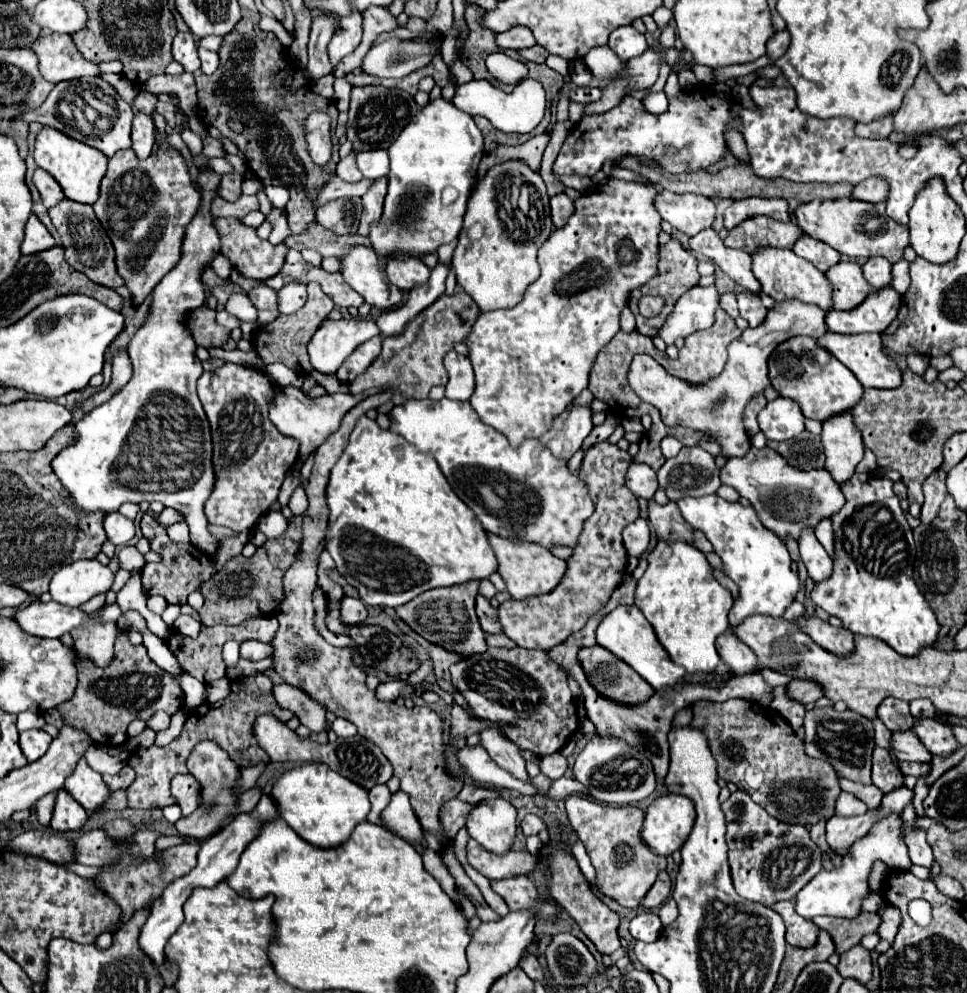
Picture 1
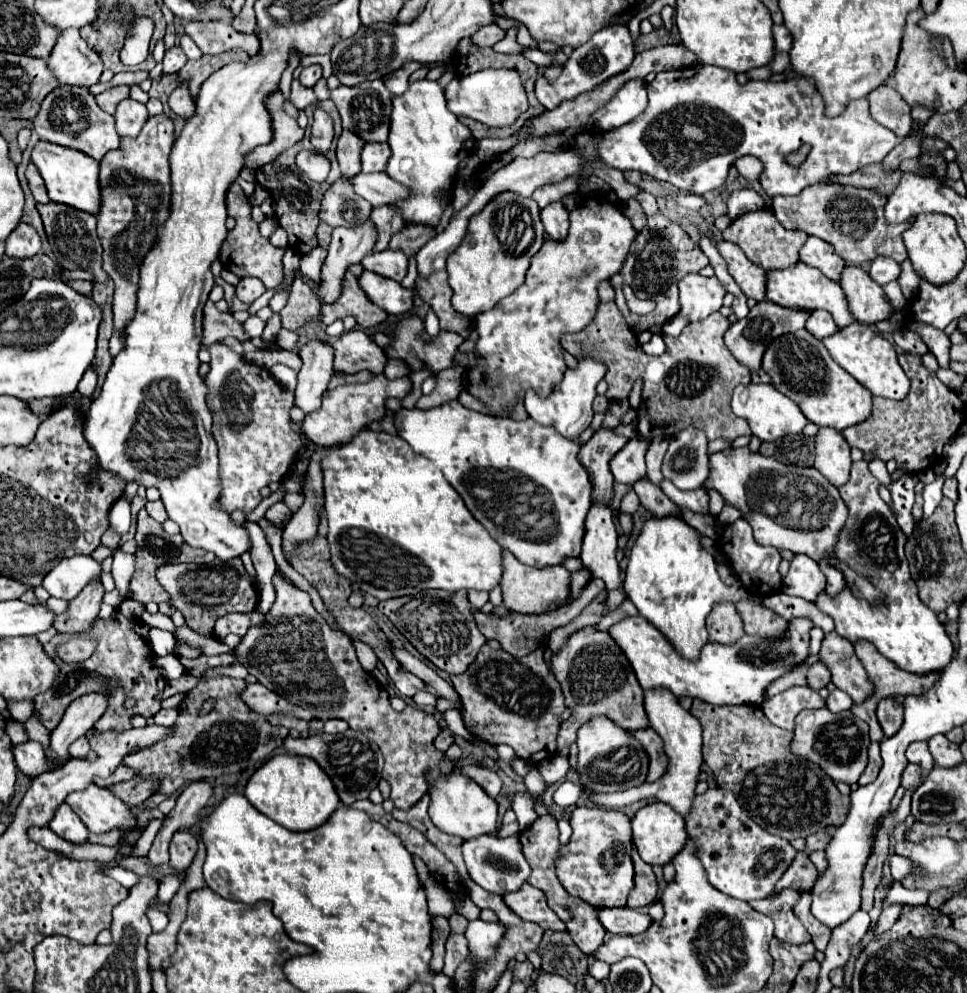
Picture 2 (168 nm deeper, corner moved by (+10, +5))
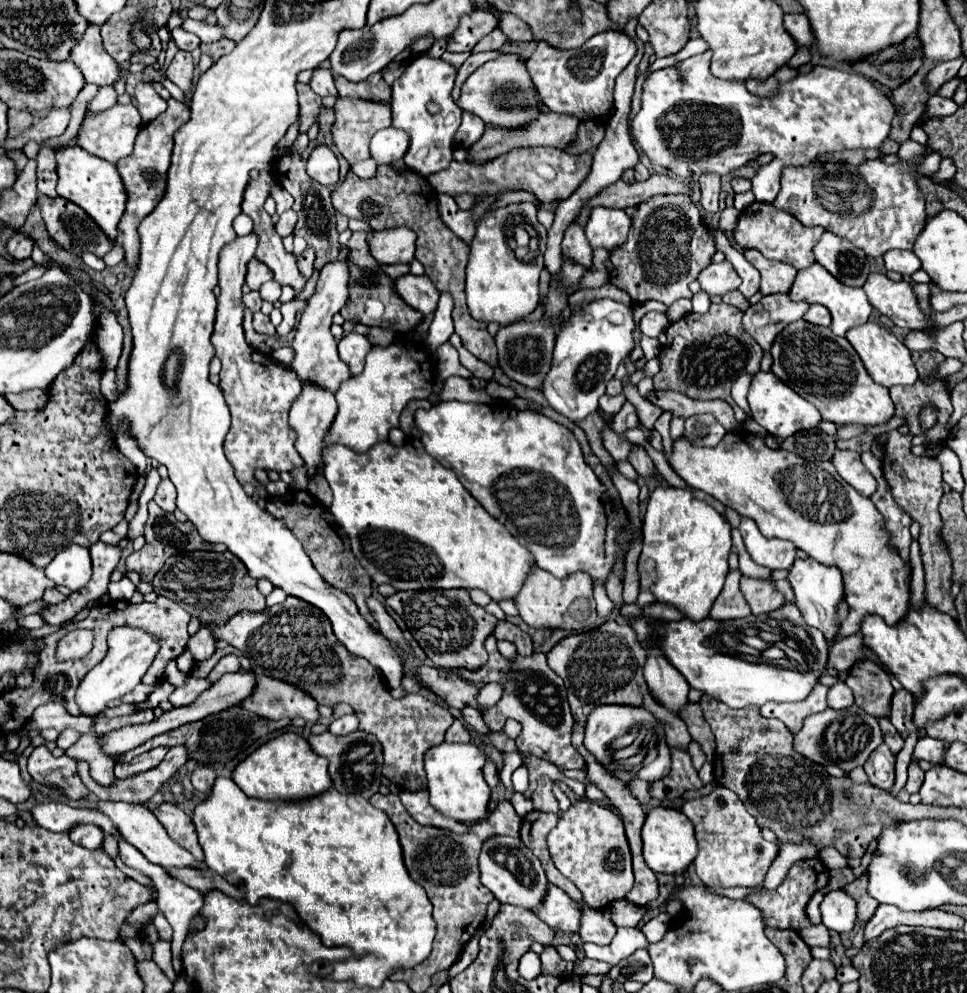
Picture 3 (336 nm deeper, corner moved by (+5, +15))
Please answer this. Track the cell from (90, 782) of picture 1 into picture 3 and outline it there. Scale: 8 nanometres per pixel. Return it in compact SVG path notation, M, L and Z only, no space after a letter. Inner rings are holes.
M99 802L97 804L97 810L107 814L115 826L119 828L121 836L133 844L151 864L157 864L157 866L163 866L165 870L173 870L173 868L207 868L205 862L199 862L195 860L185 848L181 848L179 844L175 844L169 836L167 836L167 830L159 824L159 820L155 820L155 816L151 814L151 810L147 810L145 806L141 804L127 804L127 802Z

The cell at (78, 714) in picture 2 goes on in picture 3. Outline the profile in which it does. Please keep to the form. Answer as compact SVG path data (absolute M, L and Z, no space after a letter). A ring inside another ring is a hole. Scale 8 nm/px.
M131 626L113 628L107 636L107 644L109 644L107 656L85 676L75 696L79 708L83 710L83 716L89 718L95 718L101 710L105 710L107 702L129 694L141 682L141 678L145 676L145 672L149 670L161 648L157 636L151 636L141 628L131 628Z

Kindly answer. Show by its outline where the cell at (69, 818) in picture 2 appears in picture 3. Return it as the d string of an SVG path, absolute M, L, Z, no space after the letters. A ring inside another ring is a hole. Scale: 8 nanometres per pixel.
M91 824L73 828L73 830L69 832L69 836L71 836L71 840L73 840L75 844L79 844L79 846L83 846L83 848L87 848L87 850L97 850L97 848L101 848L101 846L103 846L103 838L105 838L105 834L103 834L99 828L91 826Z

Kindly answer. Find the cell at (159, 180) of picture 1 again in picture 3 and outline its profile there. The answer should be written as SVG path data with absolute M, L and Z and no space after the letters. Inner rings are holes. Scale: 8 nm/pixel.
M171 98L169 108L161 116L157 116L153 122L145 124L139 130L139 136L135 142L135 152L117 162L117 170L125 182L129 200L127 200L127 210L119 222L119 234L117 234L115 244L125 248L125 262L131 268L135 268L139 262L139 236L137 236L139 220L143 220L147 214L151 214L153 208L161 202L161 198L165 194L167 168L171 162L171 152L173 152L173 134L181 124L185 124L189 120L189 116L191 116L189 106Z

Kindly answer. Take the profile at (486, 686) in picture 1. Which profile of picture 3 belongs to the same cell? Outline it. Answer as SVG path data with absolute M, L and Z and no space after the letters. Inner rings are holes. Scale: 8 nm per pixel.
M489 636L485 642L485 648L489 652L489 660L485 666L481 666L477 672L459 670L461 678L473 682L473 684L489 684L489 682L501 682L505 692L503 698L491 708L485 710L485 722L491 730L501 730L507 718L515 718L521 722L523 730L515 738L517 750L523 758L537 756L541 760L547 760L555 764L557 768L567 770L583 770L585 772L585 760L581 754L571 746L571 728L575 724L569 704L567 704L567 692L563 686L563 680L547 666L545 654L535 652L533 656L517 656L513 662L505 660L501 652L497 650L495 636Z

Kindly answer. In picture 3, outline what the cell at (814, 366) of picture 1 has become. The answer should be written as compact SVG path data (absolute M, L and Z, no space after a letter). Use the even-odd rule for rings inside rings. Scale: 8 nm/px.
M805 320L789 324L771 346L771 372L793 388L801 398L809 400L823 416L837 426L843 424L883 424L895 414L889 390L865 376L863 362L847 338L835 336L831 328L815 326Z

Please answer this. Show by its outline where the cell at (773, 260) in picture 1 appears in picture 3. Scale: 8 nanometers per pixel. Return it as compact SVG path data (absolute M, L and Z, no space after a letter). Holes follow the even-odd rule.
M813 264L813 266L805 268L805 270L799 270L799 274L795 278L795 284L793 284L791 292L789 292L789 298L795 300L795 302L807 302L807 304L825 306L833 316L831 330L837 336L845 336L847 330L851 330L851 328L855 328L859 324L865 324L869 320L869 316L873 314L871 302L867 300L867 294L861 288L851 288L851 286L841 284L821 264Z

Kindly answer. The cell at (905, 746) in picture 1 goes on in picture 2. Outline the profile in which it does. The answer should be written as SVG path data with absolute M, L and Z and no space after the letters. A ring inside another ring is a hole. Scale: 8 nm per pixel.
M912 742L906 750L906 760L912 762L912 764L918 764L922 770L934 768L934 760L932 760L932 754L928 752L926 742Z

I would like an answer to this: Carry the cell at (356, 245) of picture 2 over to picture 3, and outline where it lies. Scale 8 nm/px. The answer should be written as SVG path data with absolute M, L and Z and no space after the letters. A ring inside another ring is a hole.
M343 250L341 258L337 262L327 264L319 272L315 292L313 292L313 296L307 298L307 306L303 308L301 320L299 320L297 328L295 328L295 340L291 344L291 348L295 350L295 356L293 356L293 362L289 366L299 376L299 380L303 384L305 382L315 382L315 386L327 388L333 394L339 390L341 382L345 382L351 376L347 364L341 362L341 358L337 354L337 340L333 338L333 334L329 330L333 314L337 314L347 304L347 298L349 298L349 290L347 290L349 268L347 268L345 252L347 250Z

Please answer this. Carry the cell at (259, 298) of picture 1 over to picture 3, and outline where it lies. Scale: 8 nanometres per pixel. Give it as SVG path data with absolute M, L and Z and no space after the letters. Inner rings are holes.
M251 258L249 264L247 264L247 276L245 276L245 284L251 288L251 290L259 290L261 284L265 284L267 280L273 278L273 272L259 260Z

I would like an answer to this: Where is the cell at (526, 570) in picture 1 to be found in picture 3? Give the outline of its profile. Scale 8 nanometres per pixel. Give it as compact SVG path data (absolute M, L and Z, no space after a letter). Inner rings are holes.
M537 566L531 570L523 590L515 598L515 606L519 608L523 622L539 630L591 630L597 626L597 612L593 604L593 580L587 574L577 572L559 580Z

